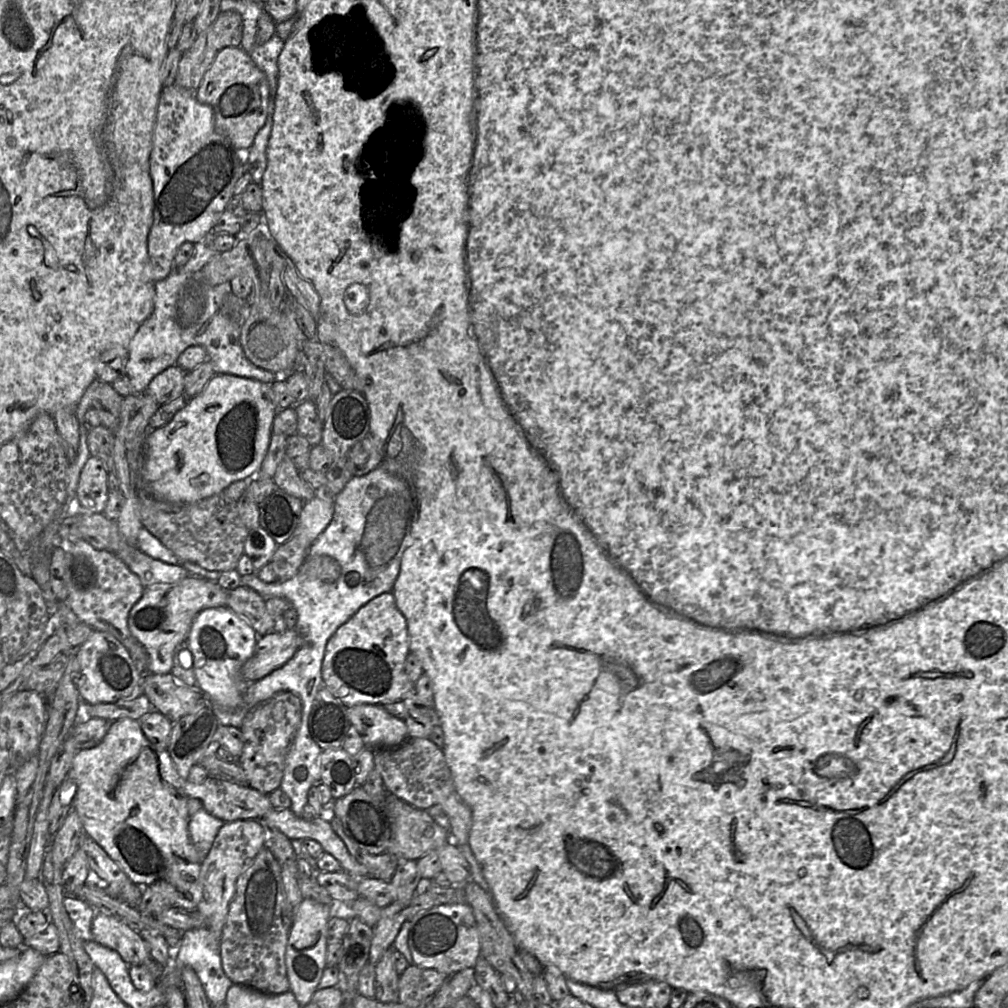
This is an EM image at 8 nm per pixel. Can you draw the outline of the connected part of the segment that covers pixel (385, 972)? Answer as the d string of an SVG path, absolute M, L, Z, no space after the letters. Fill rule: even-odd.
M388 948L375 966L374 999L381 1003L397 1002L399 977L393 963L393 948Z

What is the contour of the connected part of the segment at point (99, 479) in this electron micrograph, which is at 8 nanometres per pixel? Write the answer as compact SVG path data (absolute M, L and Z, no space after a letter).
M91 456L83 466L76 498L83 511L102 514L109 495L108 472L104 463Z

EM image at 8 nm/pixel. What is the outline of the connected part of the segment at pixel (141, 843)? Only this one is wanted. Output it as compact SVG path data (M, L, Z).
M120 718L112 722L103 740L95 747L81 749L75 755L67 777L77 784L77 794L74 798L72 809L75 810L81 820L86 835L95 840L105 852L122 868L130 880L138 886L156 886L160 892L164 892L173 906L187 910L196 909L203 898L203 885L200 880L200 870L205 858L198 853L190 839L188 825L190 816L187 809L188 798L183 794L184 779L179 776L169 752L158 750L149 742L142 731L139 720L132 718Z

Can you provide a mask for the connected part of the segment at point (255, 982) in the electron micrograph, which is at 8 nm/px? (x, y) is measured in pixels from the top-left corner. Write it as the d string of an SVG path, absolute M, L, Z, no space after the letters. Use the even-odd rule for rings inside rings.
M265 845L236 881L220 941L222 968L233 984L264 994L289 990L285 950L292 919L287 915L281 866Z

